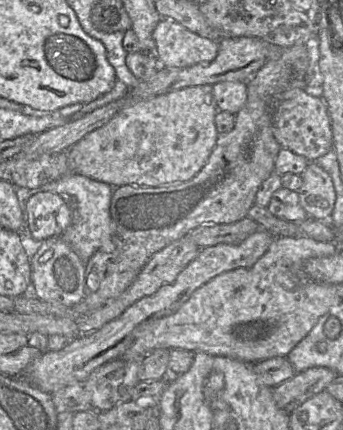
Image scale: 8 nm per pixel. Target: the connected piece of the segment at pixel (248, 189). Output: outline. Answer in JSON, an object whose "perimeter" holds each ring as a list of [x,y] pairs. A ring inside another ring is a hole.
{"perimeter":[[[310,42],[283,48],[278,59],[269,60],[248,82],[247,101],[235,115],[234,128],[230,132],[219,134],[207,163],[191,180],[162,187],[114,187],[109,212],[115,225],[115,248],[111,252],[97,251],[86,263],[83,302],[88,309],[98,308],[119,297],[156,252],[184,237],[191,230],[207,224],[232,224],[247,217],[261,185],[275,171],[275,161],[282,149],[274,135],[276,112],[283,101],[307,88],[309,64]]]}

